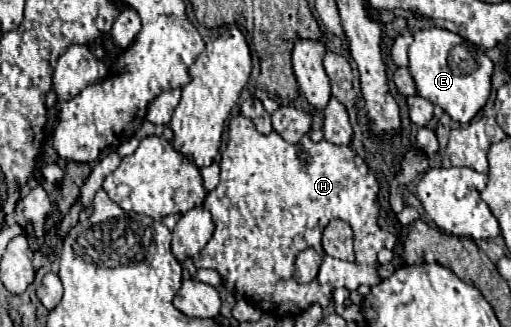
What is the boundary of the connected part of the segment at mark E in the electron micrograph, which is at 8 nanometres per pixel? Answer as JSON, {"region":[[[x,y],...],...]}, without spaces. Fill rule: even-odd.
{"region":[[[439,27],[421,29],[413,37],[415,39],[409,47],[409,71],[415,79],[417,93],[429,99],[433,105],[439,105],[453,121],[459,123],[471,121],[475,113],[487,103],[491,93],[491,73],[493,73],[491,59],[485,55],[481,47],[465,43],[463,37],[447,29]],[[455,47],[459,55],[451,57],[449,53]]]}

